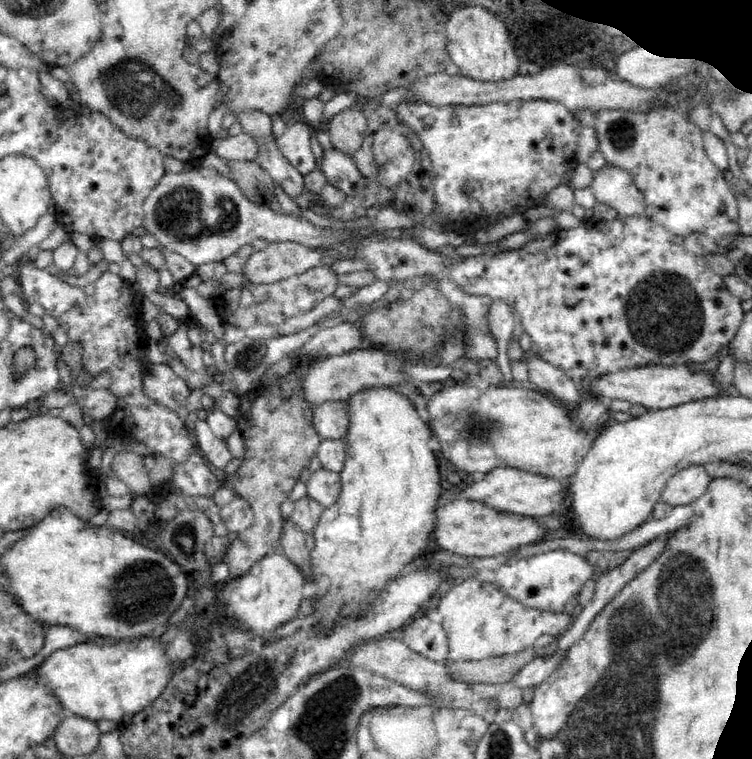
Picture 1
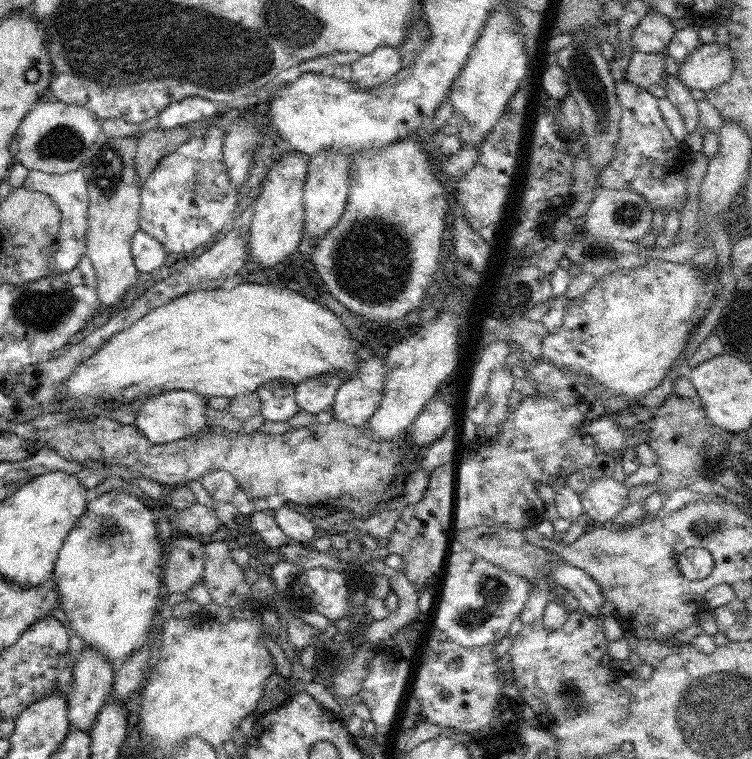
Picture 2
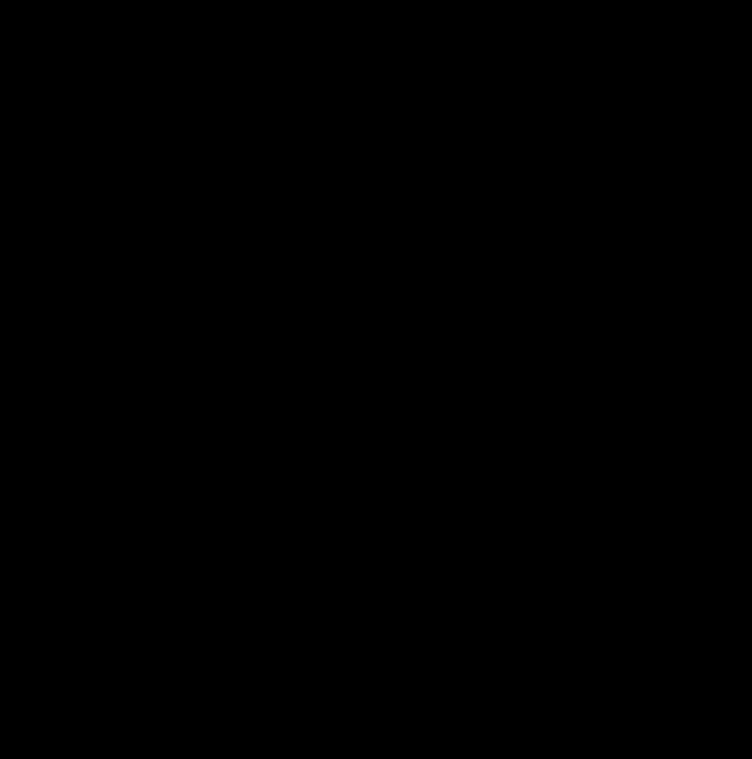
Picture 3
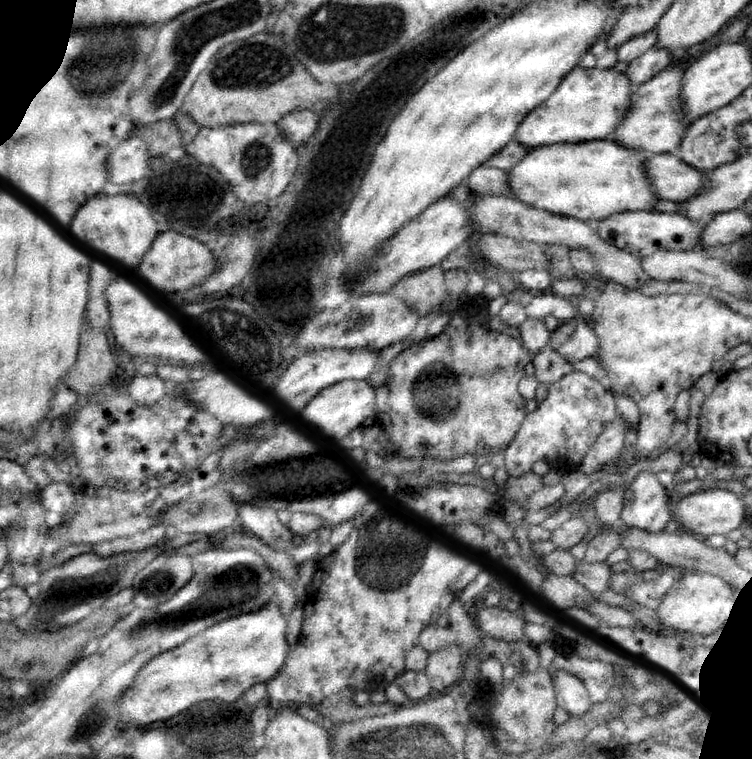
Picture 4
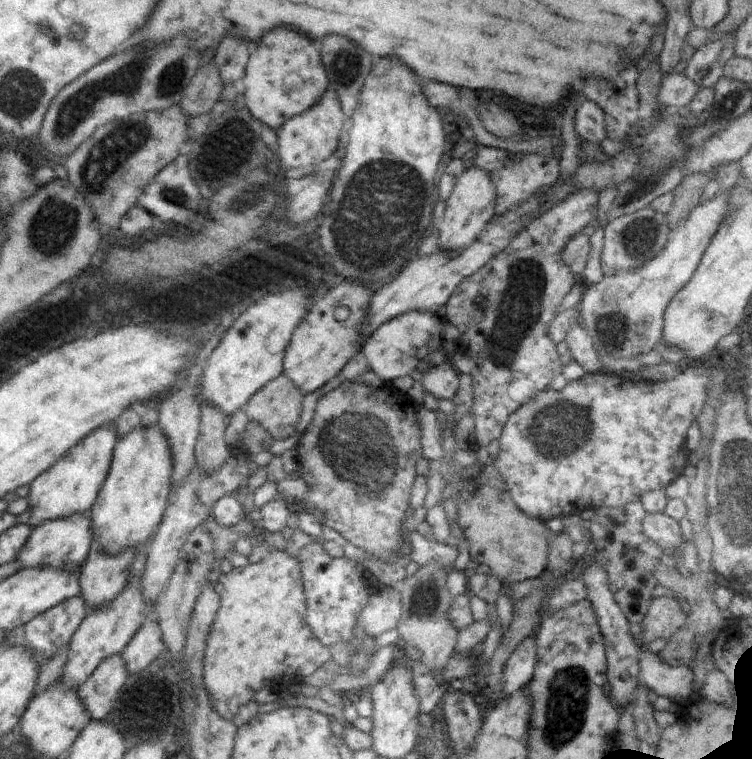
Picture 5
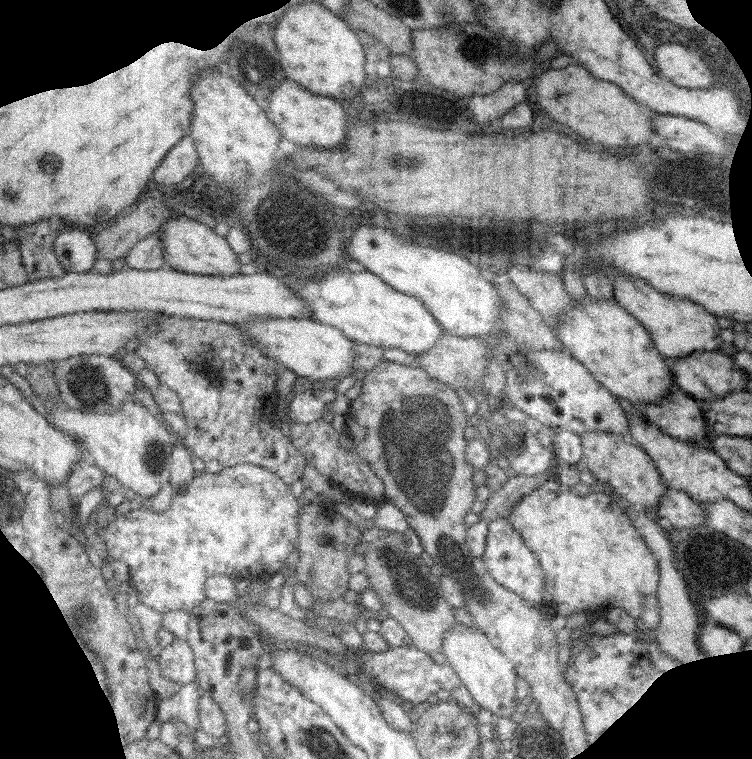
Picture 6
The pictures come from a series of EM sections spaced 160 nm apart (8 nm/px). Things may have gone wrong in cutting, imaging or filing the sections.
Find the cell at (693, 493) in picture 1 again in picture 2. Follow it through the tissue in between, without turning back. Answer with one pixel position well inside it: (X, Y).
(371, 71)

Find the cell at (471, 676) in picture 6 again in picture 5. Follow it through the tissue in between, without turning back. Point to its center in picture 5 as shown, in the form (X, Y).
(394, 730)

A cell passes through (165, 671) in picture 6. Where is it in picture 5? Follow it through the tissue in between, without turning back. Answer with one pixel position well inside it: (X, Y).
(662, 531)

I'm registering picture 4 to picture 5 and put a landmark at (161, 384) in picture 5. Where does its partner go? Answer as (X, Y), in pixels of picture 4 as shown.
(438, 182)

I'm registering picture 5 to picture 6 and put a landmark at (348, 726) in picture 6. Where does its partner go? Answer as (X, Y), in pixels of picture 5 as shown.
(551, 679)

